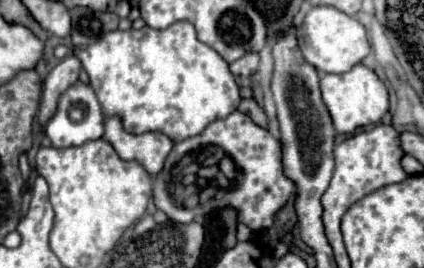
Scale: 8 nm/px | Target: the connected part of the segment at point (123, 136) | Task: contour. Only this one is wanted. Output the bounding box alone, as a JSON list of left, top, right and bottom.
[104,115,174,175]

